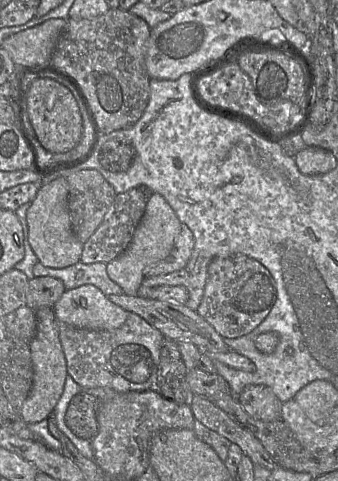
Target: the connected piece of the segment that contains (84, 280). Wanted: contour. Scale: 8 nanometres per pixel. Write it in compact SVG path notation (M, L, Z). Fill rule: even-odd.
M79 261L65 268L49 268L37 262L33 267L33 276L58 278L63 282L66 290L91 284L99 288L106 296L123 294L122 288L109 278L106 264L84 264Z

